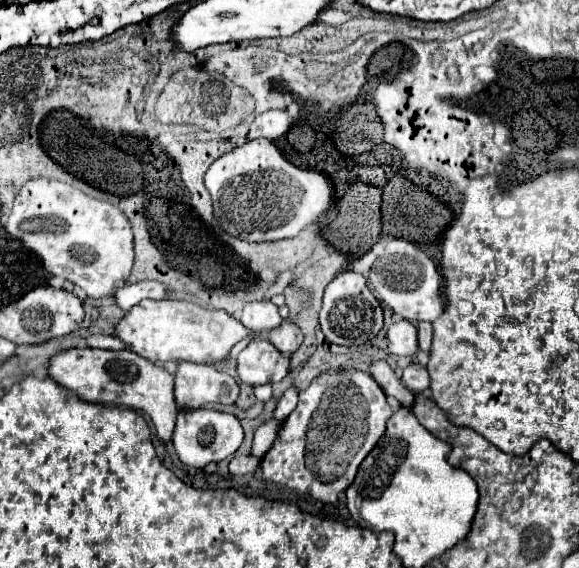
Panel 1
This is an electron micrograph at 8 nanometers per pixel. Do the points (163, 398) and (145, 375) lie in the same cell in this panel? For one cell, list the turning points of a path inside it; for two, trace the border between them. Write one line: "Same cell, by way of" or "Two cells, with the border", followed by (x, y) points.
Same cell, by way of (157, 384)

